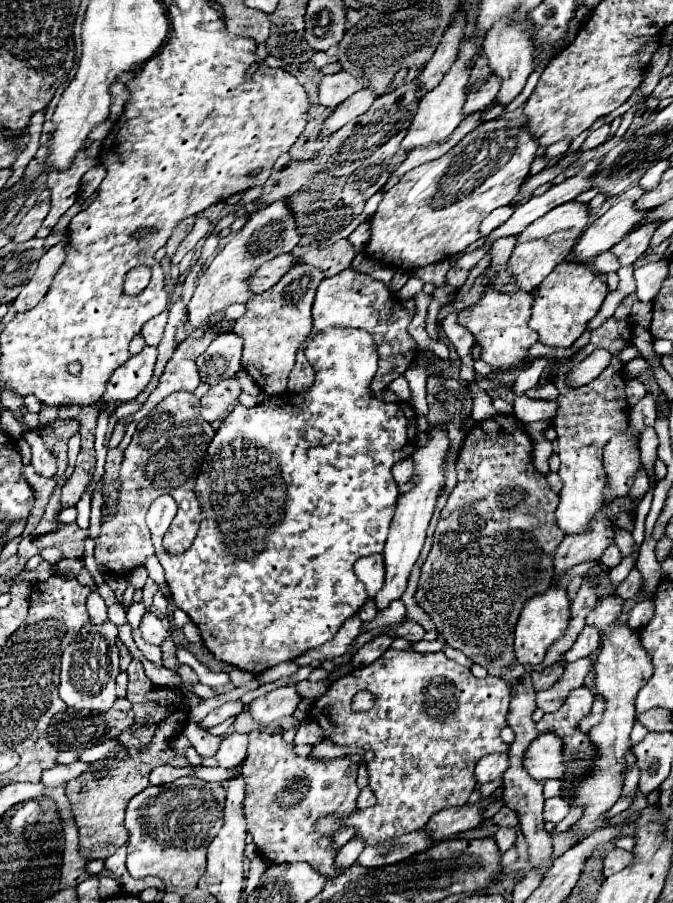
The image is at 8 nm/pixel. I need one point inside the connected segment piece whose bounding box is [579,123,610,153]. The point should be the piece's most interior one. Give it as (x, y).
(597, 137)

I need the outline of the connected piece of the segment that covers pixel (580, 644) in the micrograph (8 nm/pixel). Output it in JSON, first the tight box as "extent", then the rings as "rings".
{"extent":[565,625,599,661],"rings":[[[585,625],[583,627],[583,631],[579,633],[579,637],[577,637],[577,641],[573,643],[573,647],[565,653],[565,661],[577,661],[577,659],[581,659],[581,657],[587,657],[587,655],[591,655],[591,653],[595,653],[597,651],[597,647],[599,647],[599,631],[595,629],[595,627],[589,627],[589,625]]]}

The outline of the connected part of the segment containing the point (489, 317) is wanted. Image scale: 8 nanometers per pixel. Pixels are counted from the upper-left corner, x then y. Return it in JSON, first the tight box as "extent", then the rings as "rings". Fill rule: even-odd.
{"extent":[457,235,537,373],"rings":[[[515,235],[497,239],[491,247],[491,265],[487,267],[485,275],[489,283],[485,285],[485,291],[477,303],[471,305],[471,309],[463,309],[457,315],[457,323],[469,329],[475,337],[475,343],[481,347],[481,359],[491,365],[495,373],[503,373],[509,369],[521,369],[525,367],[527,353],[533,343],[537,343],[537,335],[533,329],[527,327],[529,315],[531,315],[531,303],[533,303],[533,291],[499,291],[495,287],[495,279],[499,273],[499,267],[507,265],[507,259],[511,257],[511,251],[515,247]]]}

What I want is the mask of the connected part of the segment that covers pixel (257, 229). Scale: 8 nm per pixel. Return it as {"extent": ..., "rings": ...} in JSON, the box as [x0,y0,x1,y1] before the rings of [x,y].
{"extent":[119,199,299,451],"rings":[[[279,199],[255,213],[247,215],[247,221],[243,225],[243,229],[239,233],[233,235],[233,239],[219,251],[219,255],[211,261],[211,265],[207,267],[207,271],[201,275],[195,293],[189,301],[189,323],[193,327],[193,331],[187,335],[185,341],[179,343],[179,347],[175,349],[173,357],[169,359],[169,363],[165,365],[165,371],[159,379],[159,385],[155,387],[155,391],[147,397],[147,401],[143,403],[143,407],[133,415],[133,421],[127,425],[125,437],[119,444],[124,451],[131,441],[136,431],[137,423],[167,395],[177,393],[177,391],[195,391],[199,387],[199,373],[195,367],[195,359],[205,351],[205,347],[209,347],[209,343],[217,337],[217,329],[215,323],[211,321],[211,317],[215,313],[225,311],[229,305],[233,303],[247,303],[251,297],[255,297],[257,293],[251,291],[251,275],[255,275],[255,271],[271,261],[273,257],[281,255],[281,253],[289,253],[293,251],[293,247],[299,243],[299,233],[297,233],[297,225],[295,225],[295,217],[293,211],[287,203],[287,199]]]}

